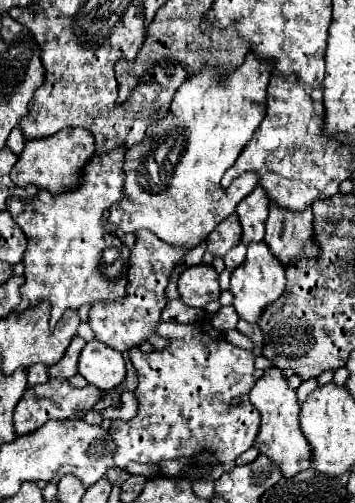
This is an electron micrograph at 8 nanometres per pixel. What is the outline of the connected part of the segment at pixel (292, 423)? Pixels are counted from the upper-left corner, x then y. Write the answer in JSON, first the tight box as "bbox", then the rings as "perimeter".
{"bbox":[250,367,312,477],"perimeter":[[[270,367],[264,371],[264,375],[256,381],[254,389],[250,391],[250,403],[260,411],[262,425],[258,431],[258,437],[254,441],[254,447],[260,449],[260,453],[274,459],[274,463],[282,469],[284,477],[294,477],[296,473],[312,467],[312,451],[306,443],[306,437],[300,431],[298,413],[300,403],[296,397],[296,391],[290,389],[288,379],[282,375],[280,369]]]}

